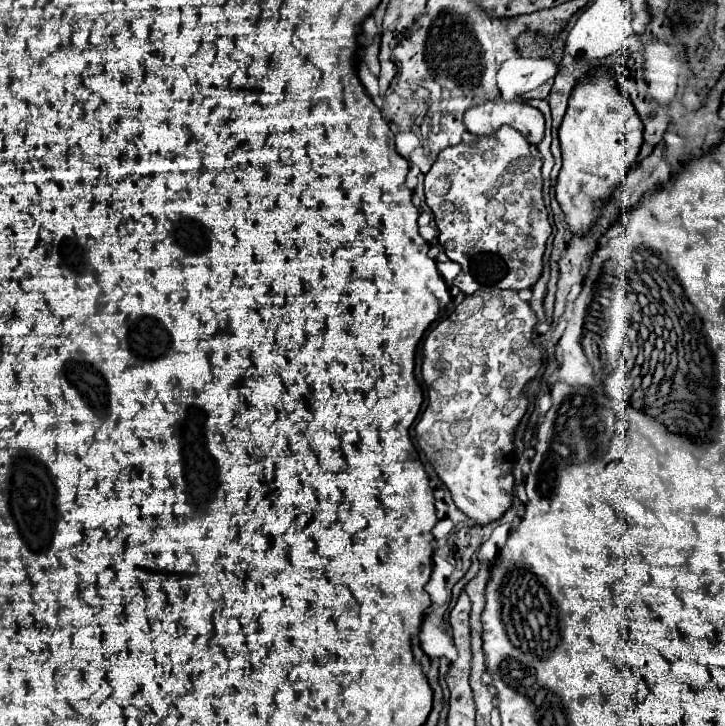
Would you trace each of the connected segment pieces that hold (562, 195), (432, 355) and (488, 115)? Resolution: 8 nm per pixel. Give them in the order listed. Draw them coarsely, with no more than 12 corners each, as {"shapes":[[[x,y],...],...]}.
{"shapes":[[[601,69],[559,127],[555,185],[571,235],[601,217],[643,123]],[[511,289],[423,339],[417,443],[489,525],[515,493],[515,429],[543,353]],[[497,99],[465,113],[479,137],[501,125],[517,129],[531,147],[543,141],[545,119],[525,103]]]}

